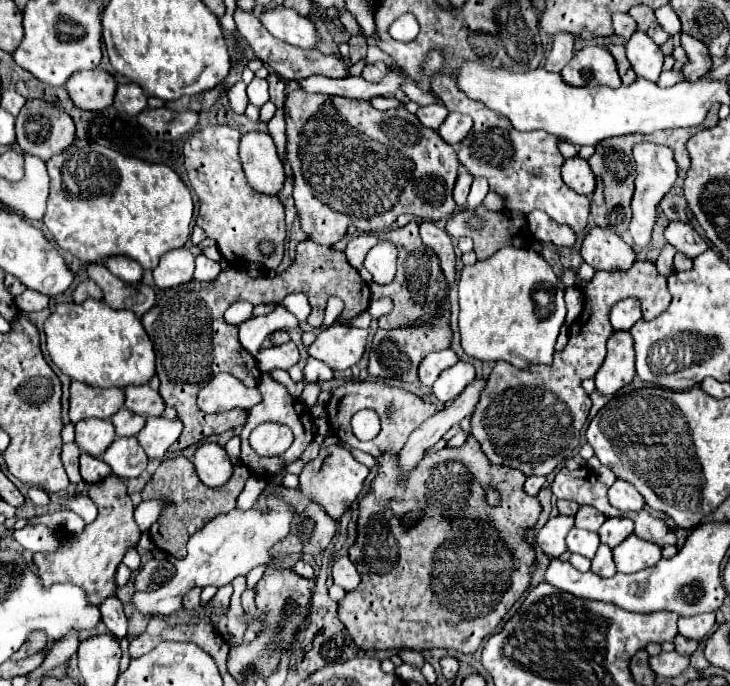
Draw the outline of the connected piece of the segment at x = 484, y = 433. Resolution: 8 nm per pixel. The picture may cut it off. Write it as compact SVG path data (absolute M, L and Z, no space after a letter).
M647 260L633 262L629 270L595 272L593 280L581 286L581 292L585 298L583 312L569 328L567 346L555 352L553 366L517 370L507 362L495 364L475 406L475 414L471 416L471 432L491 464L517 468L525 476L547 476L571 458L579 446L581 426L591 410L591 400L581 382L593 378L605 360L605 342L613 334L609 324L611 306L625 298L637 298L643 318L653 320L665 312L671 302L667 278Z

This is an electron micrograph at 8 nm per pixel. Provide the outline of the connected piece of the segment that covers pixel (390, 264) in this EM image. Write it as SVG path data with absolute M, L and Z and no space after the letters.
M377 242L367 258L365 258L365 268L373 274L373 280L377 284L389 284L395 278L395 258L397 250L393 242Z

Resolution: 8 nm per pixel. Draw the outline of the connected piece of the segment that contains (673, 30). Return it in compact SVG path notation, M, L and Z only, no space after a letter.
M665 4L661 8L655 10L655 16L659 20L659 24L663 26L663 30L667 30L671 36L679 34L681 32L681 22L679 22L679 16L675 14L675 10L671 8L671 4Z

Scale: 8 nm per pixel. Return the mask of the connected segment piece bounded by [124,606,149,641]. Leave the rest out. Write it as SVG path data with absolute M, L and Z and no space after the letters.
M132 606L128 610L124 610L129 624L129 640L132 641L137 636L145 632L149 618L137 612Z

